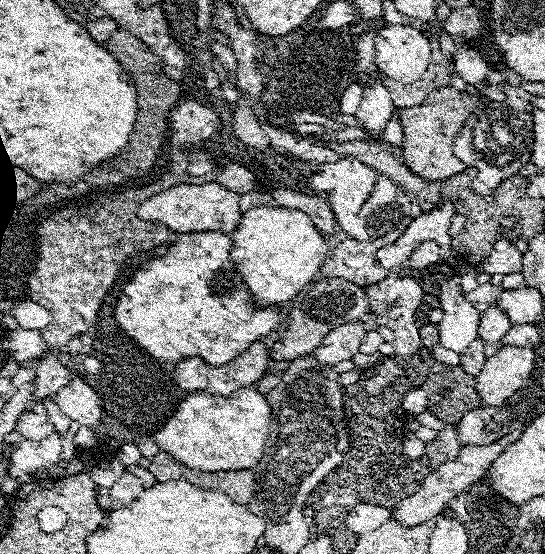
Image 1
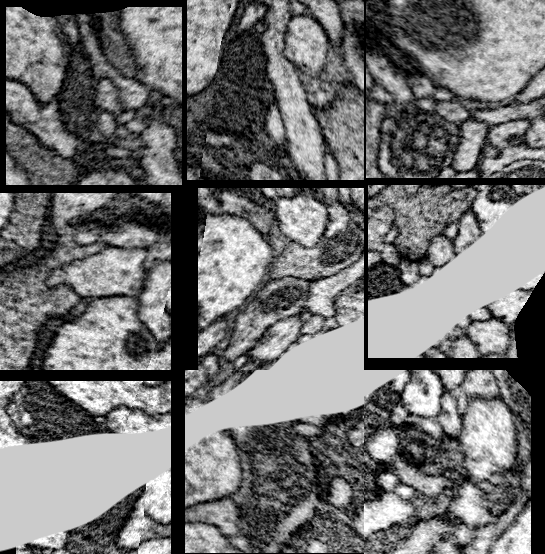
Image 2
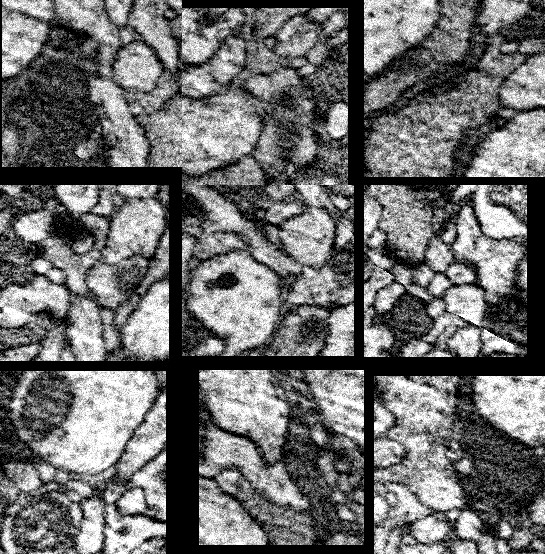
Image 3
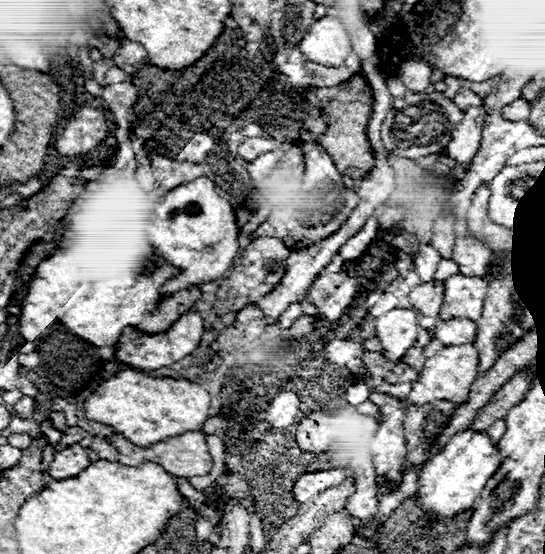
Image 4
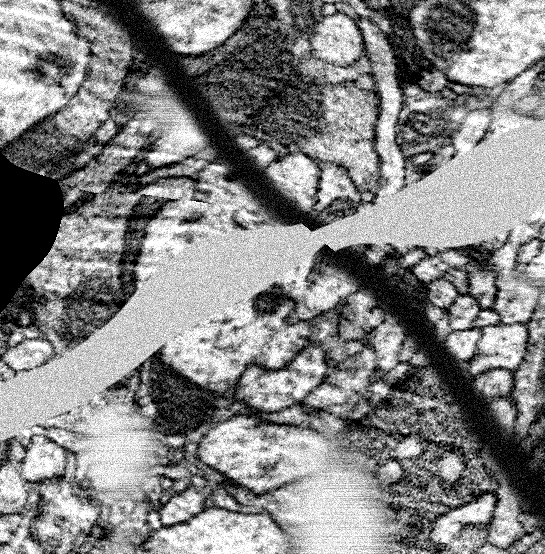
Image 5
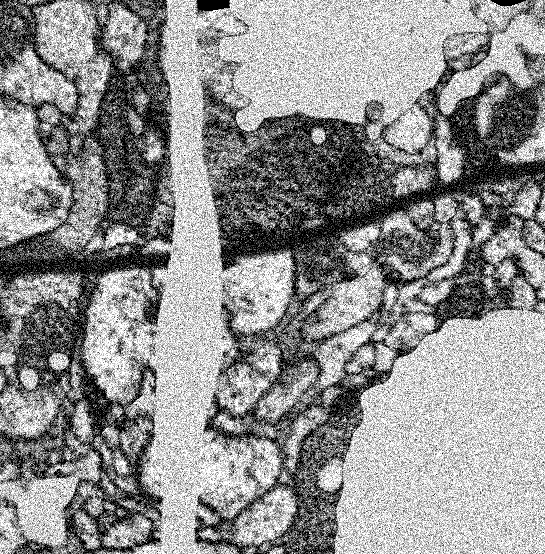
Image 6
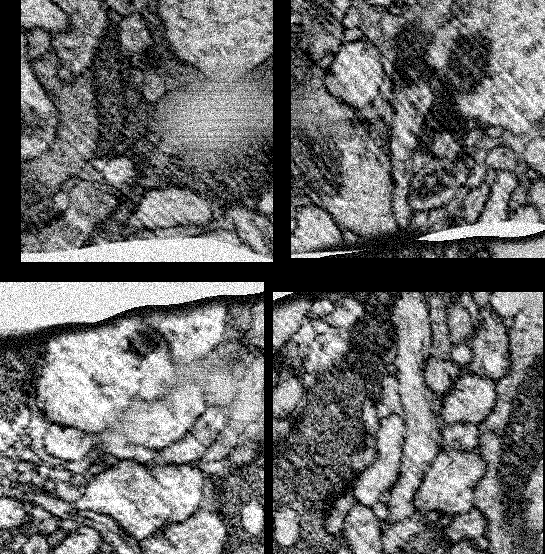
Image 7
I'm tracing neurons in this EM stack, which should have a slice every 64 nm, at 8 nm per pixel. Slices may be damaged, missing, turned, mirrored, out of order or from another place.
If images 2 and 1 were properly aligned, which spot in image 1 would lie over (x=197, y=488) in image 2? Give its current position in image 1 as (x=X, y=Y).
(x=221, y=454)

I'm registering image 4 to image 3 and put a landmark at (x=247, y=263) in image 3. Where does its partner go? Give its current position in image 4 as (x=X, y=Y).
(x=214, y=193)

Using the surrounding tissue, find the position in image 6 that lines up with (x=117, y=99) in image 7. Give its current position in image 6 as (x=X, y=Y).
(x=117, y=165)

